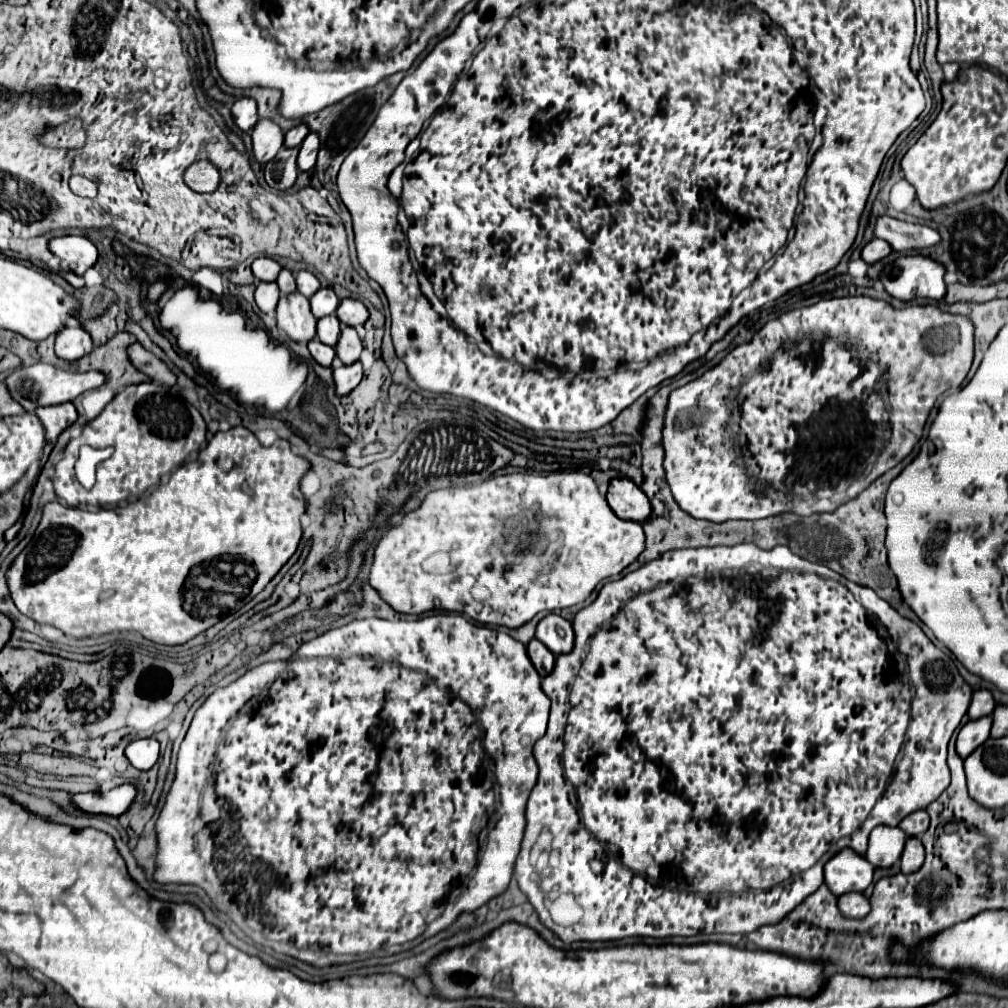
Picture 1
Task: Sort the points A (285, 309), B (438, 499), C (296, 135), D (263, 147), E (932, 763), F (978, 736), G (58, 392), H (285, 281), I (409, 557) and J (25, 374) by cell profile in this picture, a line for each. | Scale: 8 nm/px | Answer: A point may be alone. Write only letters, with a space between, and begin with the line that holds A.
A
B I
C
D
E
F
G J
H

